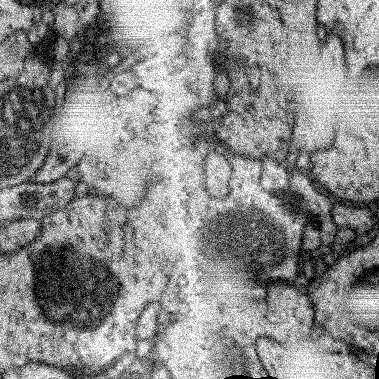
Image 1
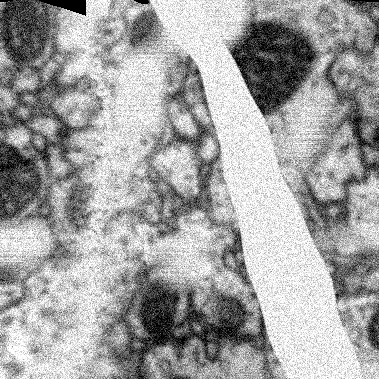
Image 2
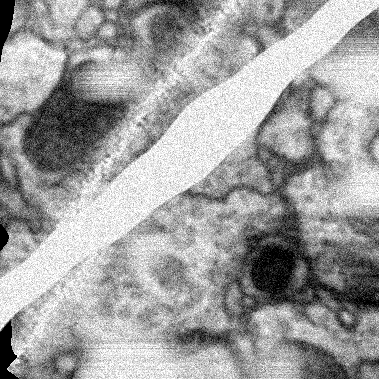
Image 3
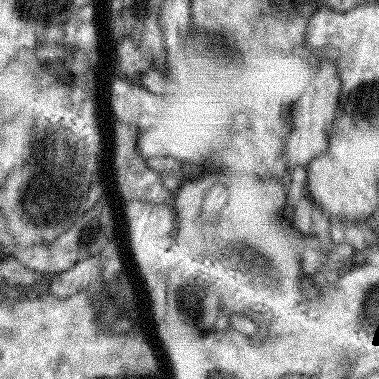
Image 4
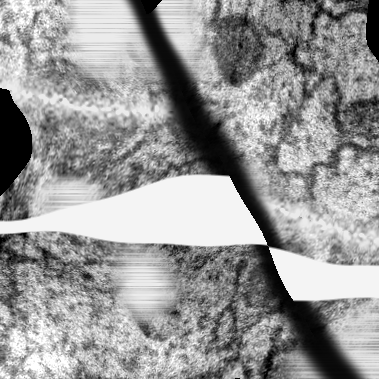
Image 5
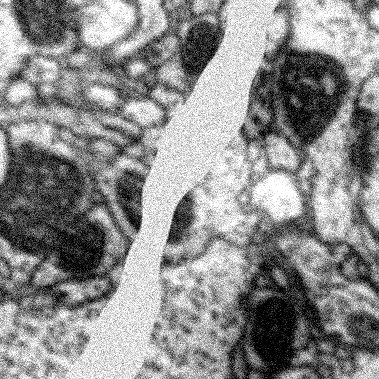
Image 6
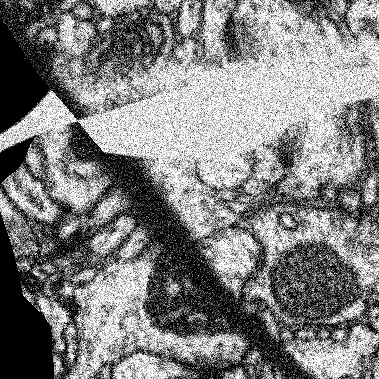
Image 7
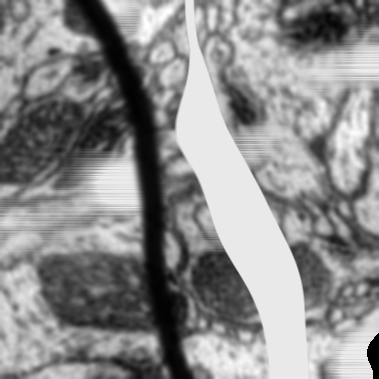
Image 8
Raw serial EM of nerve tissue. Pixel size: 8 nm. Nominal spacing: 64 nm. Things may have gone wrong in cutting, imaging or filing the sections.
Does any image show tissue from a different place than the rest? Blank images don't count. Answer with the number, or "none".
none

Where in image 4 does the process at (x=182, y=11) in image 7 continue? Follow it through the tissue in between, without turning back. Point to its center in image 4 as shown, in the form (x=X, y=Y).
(x=135, y=60)

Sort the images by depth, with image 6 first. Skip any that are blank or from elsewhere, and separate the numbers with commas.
6, 2, 3, 5, 4, 1, 8, 7

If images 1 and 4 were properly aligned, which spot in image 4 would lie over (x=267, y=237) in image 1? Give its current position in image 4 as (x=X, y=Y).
(x=262, y=267)

